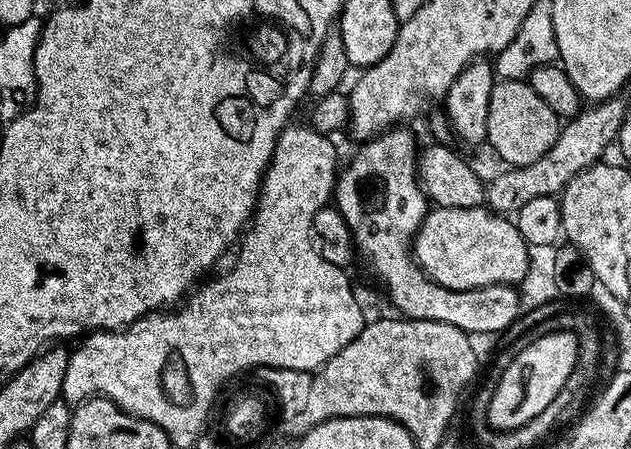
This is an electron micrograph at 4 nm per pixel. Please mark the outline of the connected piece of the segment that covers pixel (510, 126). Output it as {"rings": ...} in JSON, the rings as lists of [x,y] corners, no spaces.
{"rings":[[[497,79],[494,90],[490,94],[490,114],[486,118],[486,130],[488,131],[486,144],[505,160],[503,162],[505,165],[521,168],[530,162],[538,162],[538,158],[542,158],[542,154],[546,154],[546,150],[550,150],[550,146],[554,146],[561,127],[561,117],[556,116],[554,110],[550,110],[550,106],[546,106],[546,102],[542,102],[542,98],[538,98],[538,94],[534,94],[527,79]]]}

